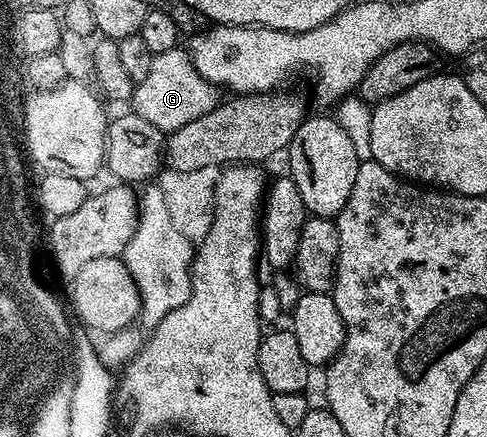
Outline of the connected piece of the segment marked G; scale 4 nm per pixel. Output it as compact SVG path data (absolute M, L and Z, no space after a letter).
M181 46L168 49L168 53L155 55L152 69L144 81L134 84L132 100L133 114L144 117L151 125L156 125L164 133L169 133L188 125L188 121L196 121L196 117L204 117L220 102L219 88L209 83L196 69L190 59L189 50Z

